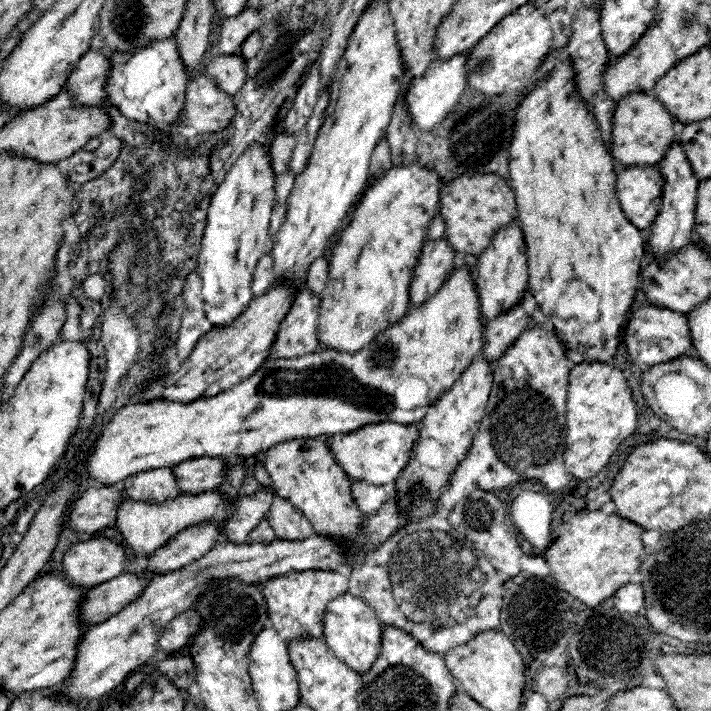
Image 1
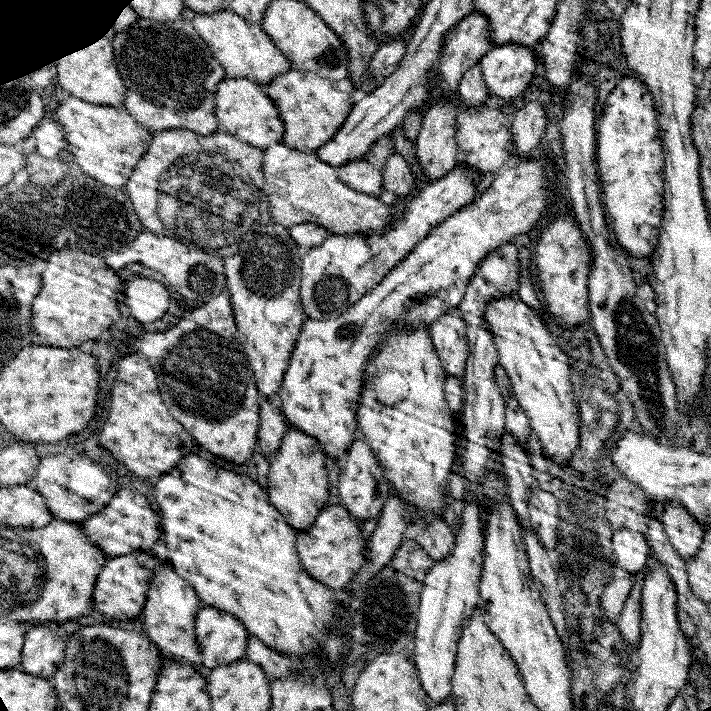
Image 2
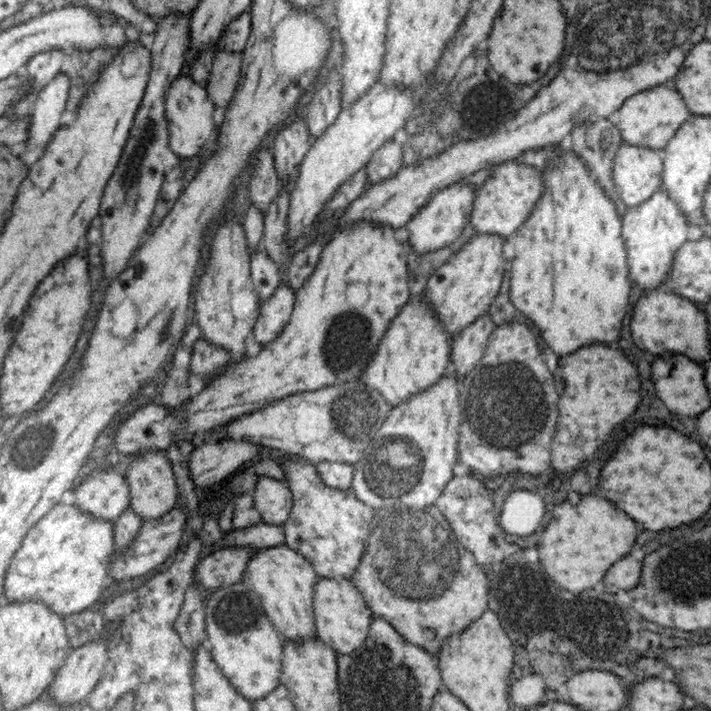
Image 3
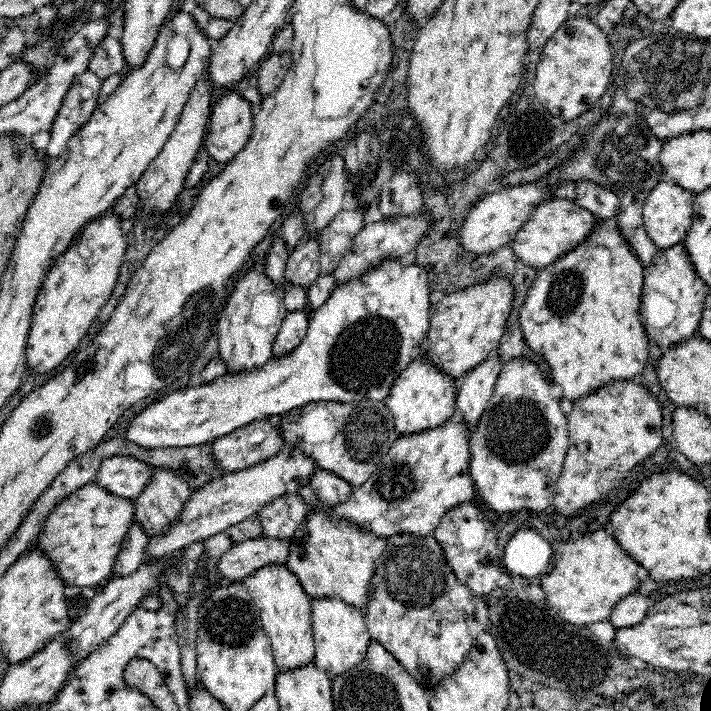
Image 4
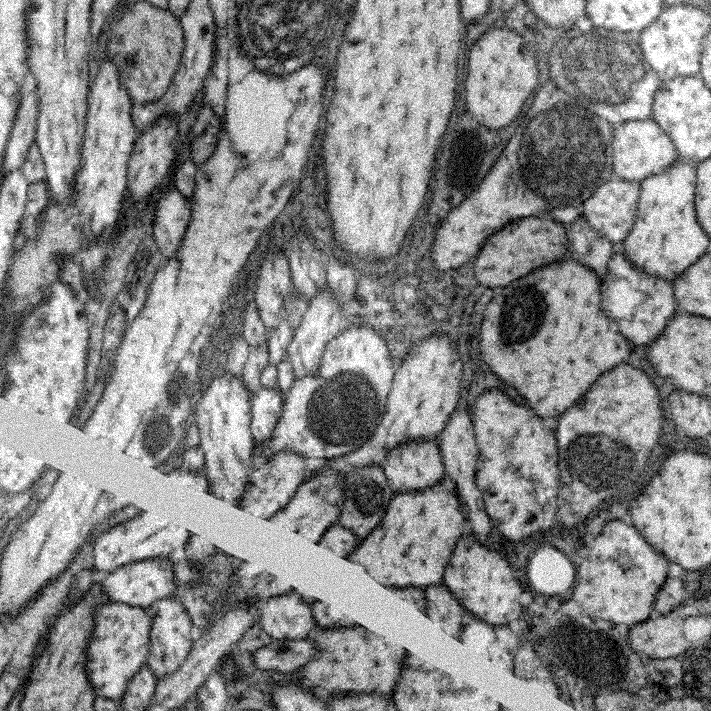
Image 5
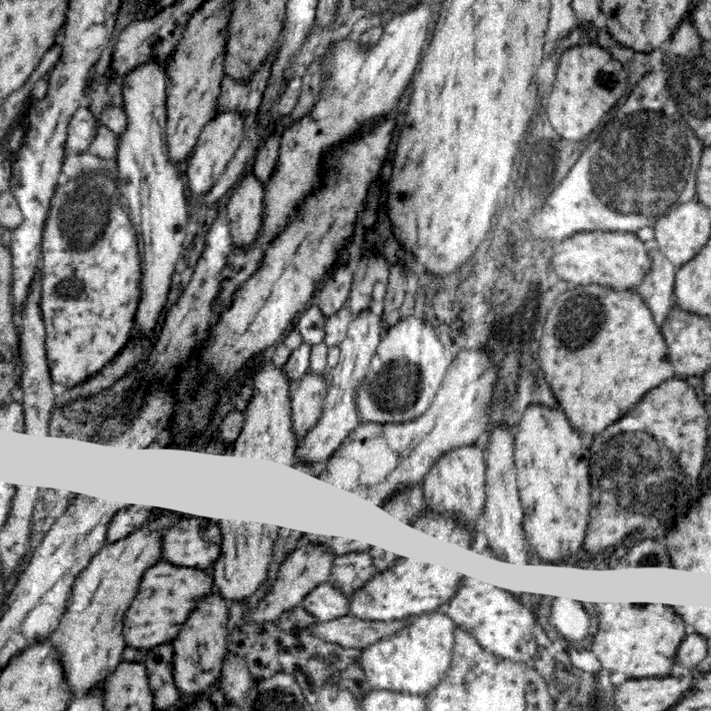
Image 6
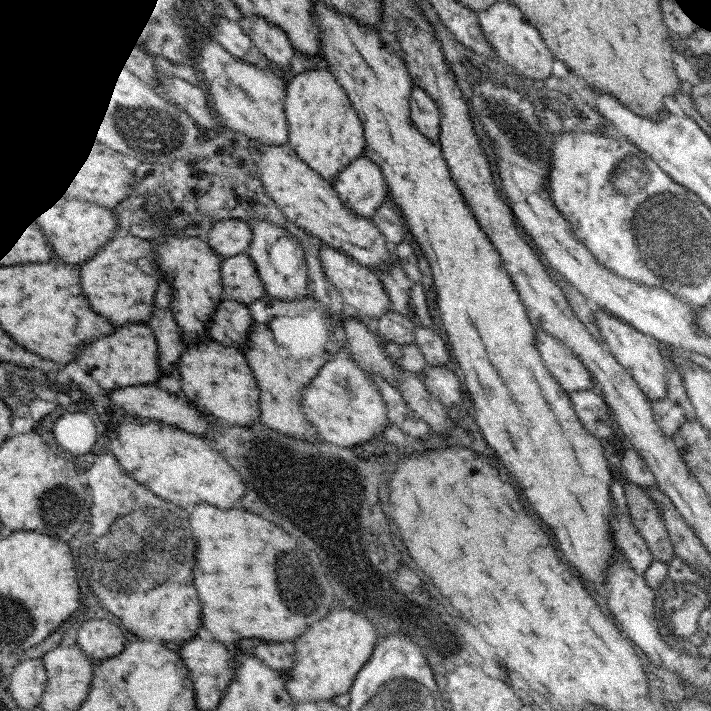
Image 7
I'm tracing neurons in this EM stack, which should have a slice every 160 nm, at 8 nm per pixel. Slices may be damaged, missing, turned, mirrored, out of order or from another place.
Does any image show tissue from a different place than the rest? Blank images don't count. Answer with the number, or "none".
none

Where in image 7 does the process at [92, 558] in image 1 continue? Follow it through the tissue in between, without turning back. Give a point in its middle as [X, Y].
[361, 185]

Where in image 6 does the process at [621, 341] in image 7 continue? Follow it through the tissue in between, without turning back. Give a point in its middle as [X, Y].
[222, 137]

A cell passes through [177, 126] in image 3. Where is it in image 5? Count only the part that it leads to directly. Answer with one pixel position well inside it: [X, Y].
[172, 216]

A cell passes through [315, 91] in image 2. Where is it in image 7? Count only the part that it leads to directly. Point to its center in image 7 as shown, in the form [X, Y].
[89, 172]

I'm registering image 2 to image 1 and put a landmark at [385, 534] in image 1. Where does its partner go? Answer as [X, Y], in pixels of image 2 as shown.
[276, 218]

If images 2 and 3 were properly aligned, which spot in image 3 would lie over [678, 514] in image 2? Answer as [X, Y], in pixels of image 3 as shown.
[177, 37]

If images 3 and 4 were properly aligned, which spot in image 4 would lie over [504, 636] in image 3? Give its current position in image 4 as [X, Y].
[494, 659]

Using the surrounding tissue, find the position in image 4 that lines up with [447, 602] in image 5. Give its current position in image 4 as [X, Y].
[424, 573]

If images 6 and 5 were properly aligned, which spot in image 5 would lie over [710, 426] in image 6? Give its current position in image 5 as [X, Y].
[669, 405]

